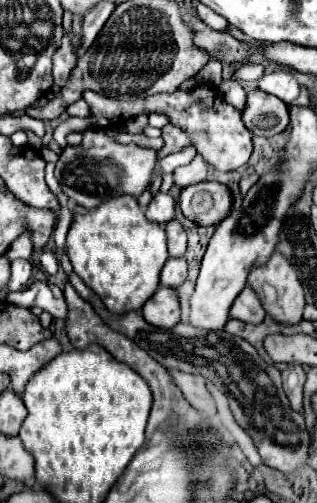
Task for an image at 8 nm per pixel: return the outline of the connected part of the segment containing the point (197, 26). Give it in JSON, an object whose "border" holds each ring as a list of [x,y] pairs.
{"border":[[[194,16],[192,30],[196,34],[196,46],[204,46],[204,50],[210,52],[212,58],[224,60],[228,64],[240,64],[248,58],[248,54],[254,50],[252,44],[240,42],[224,32],[216,32],[208,28],[198,16]]]}

